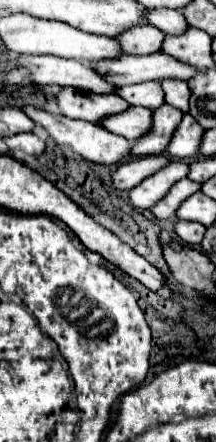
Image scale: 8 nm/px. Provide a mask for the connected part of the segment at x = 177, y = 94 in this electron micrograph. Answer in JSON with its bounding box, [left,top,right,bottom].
[162,80,190,112]

